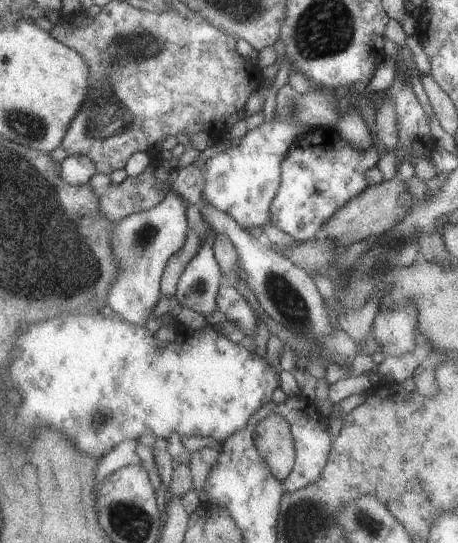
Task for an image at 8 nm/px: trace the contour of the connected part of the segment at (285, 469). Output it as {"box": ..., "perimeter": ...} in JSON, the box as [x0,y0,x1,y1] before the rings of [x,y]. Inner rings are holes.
{"box":[253,414,294,480],"perimeter":[[[269,414],[253,432],[253,444],[276,480],[284,480],[294,464],[294,447],[288,421]]]}

